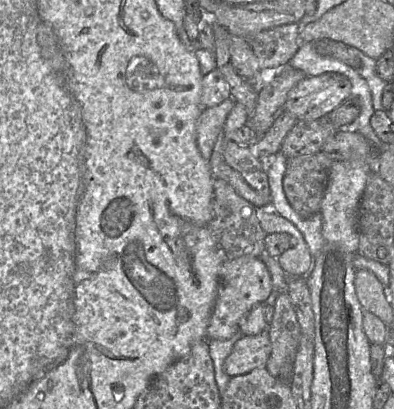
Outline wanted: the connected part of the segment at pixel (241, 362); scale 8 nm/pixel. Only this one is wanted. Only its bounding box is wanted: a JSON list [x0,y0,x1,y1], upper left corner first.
[224,332,271,377]

